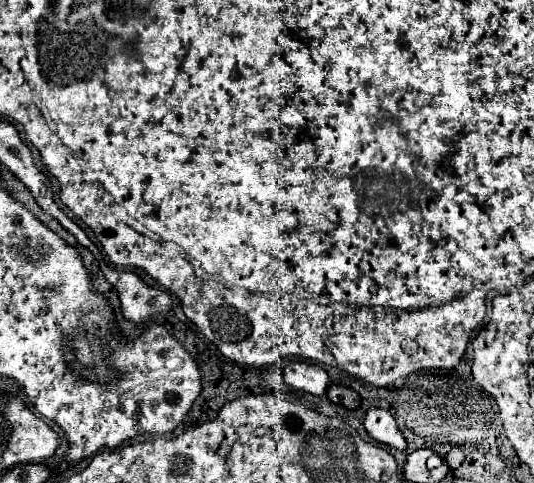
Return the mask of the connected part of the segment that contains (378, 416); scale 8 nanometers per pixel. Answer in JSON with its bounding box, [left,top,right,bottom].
[365,407,407,451]

